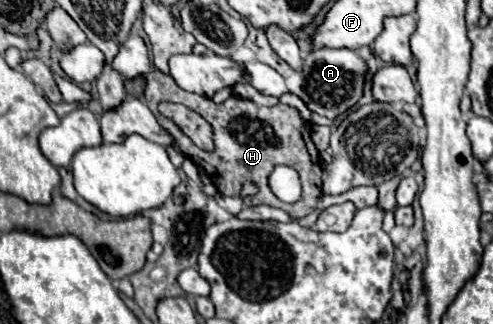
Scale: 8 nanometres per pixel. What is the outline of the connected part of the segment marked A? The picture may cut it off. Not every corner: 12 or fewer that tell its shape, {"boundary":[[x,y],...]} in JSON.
{"boundary":[[352,49],[304,59],[302,99],[336,119],[364,91],[368,65]]}

